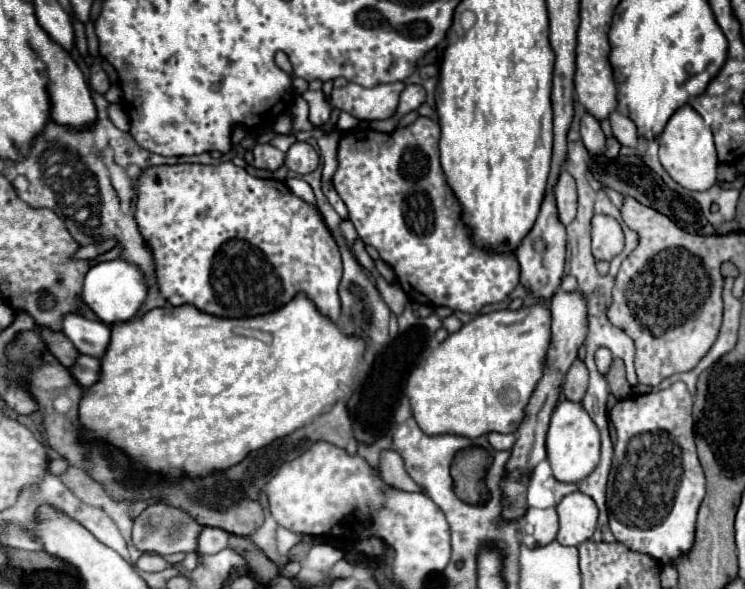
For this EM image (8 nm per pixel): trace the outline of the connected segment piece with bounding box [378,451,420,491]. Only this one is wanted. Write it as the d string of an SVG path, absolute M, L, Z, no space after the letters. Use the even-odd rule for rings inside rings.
M382 451L378 475L388 487L394 487L400 491L418 491L420 489L408 477L408 473L404 469L404 461L400 459L400 455L396 455L396 451Z

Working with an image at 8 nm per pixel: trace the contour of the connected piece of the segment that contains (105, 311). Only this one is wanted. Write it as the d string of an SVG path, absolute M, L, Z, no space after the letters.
M114 259L114 261L100 261L96 263L86 279L84 279L84 289L82 289L82 299L84 303L104 321L104 323L120 323L128 321L136 315L140 305L144 303L148 295L148 287L144 283L144 273L140 271L138 265L124 261L124 259Z

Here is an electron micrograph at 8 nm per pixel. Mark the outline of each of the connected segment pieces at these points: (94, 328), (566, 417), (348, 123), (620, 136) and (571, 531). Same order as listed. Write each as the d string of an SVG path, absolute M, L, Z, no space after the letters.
M68 313L64 317L62 333L76 345L82 355L100 359L110 345L110 327L100 321L90 321L78 313Z
M566 399L554 409L546 433L546 453L554 477L562 483L580 483L594 471L600 461L600 433L580 403Z
M341 112L337 122L337 128L341 131L350 131L350 129L356 128L358 124L359 120L356 119L354 116L346 112Z
M614 111L610 115L610 123L612 123L614 137L620 141L620 145L624 145L624 147L636 147L638 145L638 129L636 129L632 119Z
M580 491L566 495L556 507L560 515L560 531L556 541L566 547L578 547L588 541L596 529L598 507Z

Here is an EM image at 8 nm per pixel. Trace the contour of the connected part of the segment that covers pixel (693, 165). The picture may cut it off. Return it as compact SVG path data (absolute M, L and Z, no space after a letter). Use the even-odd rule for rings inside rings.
M682 105L680 109L676 109L674 115L668 119L664 131L658 135L658 143L660 143L658 149L660 163L676 183L680 183L690 191L706 191L716 183L718 159L712 129L704 123L704 119L696 109L692 109L690 105Z

